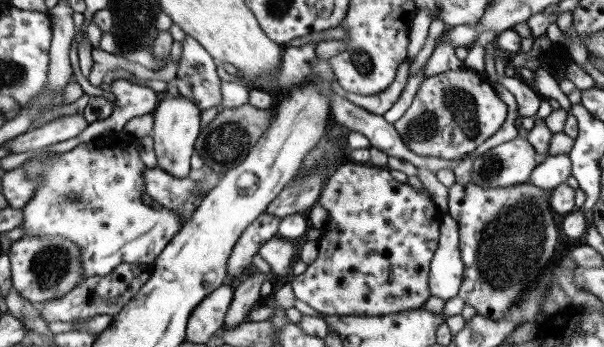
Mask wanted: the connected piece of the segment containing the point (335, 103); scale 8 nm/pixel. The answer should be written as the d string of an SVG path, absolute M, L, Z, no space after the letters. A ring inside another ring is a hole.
M331 93L331 96L329 96L329 102L330 115L335 122L337 122L339 125L344 125L351 131L357 131L357 133L361 133L363 137L368 139L370 147L375 147L375 149L382 151L387 156L390 155L391 157L399 157L403 161L408 161L415 167L423 167L427 171L431 171L433 173L439 171L439 169L448 168L453 170L453 168L457 167L462 161L464 161L464 159L469 157L469 154L465 154L459 156L457 159L446 160L439 159L439 157L417 155L416 153L413 153L407 149L407 146L403 143L403 141L400 141L399 134L395 131L393 125L385 122L382 116L372 114L371 112L368 112L367 110L354 105L353 103L350 103L347 101L347 99L343 99L334 93Z

